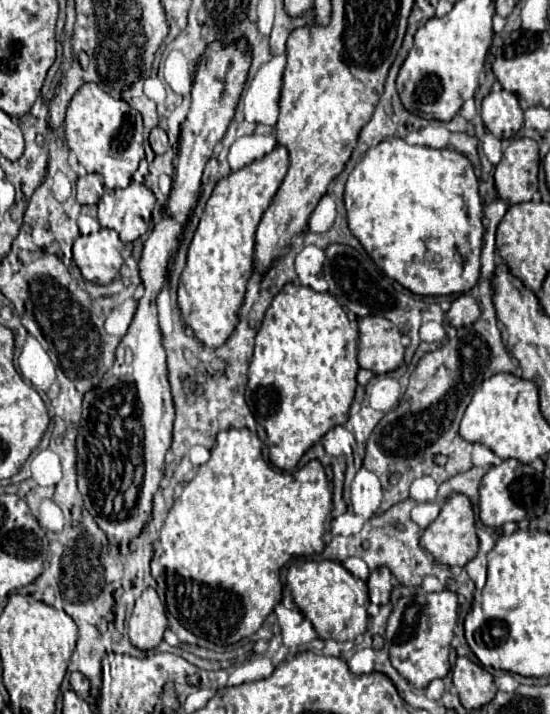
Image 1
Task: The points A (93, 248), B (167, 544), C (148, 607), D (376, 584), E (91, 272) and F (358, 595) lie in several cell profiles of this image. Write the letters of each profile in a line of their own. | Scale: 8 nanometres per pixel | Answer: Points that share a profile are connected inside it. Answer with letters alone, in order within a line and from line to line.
A E
B
C
D
F

